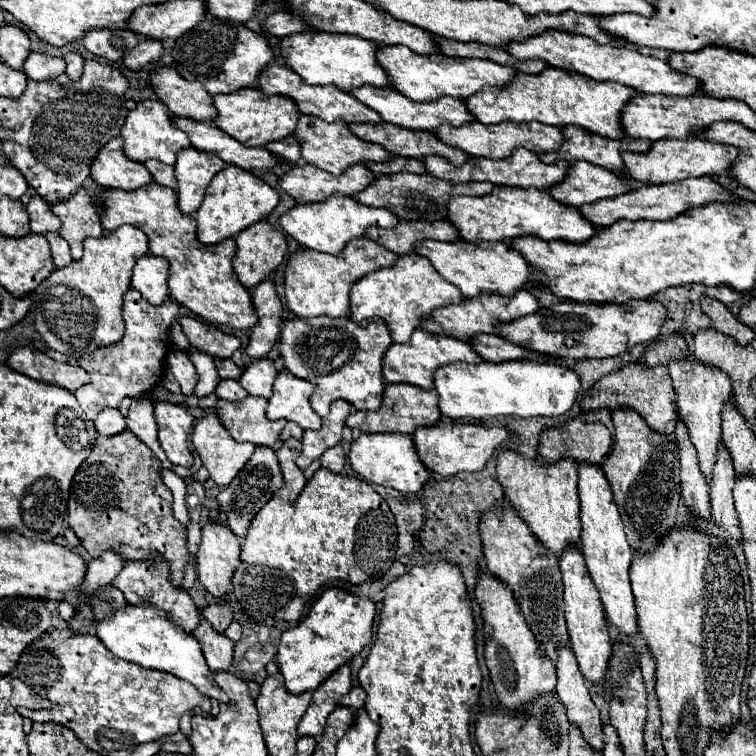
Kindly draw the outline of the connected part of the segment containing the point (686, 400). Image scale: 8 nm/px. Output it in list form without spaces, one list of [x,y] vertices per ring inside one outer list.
[[[688,355],[688,359],[676,359],[676,361],[668,363],[668,369],[670,369],[670,377],[674,381],[674,389],[676,389],[678,413],[684,419],[688,433],[690,433],[690,441],[698,451],[700,469],[706,475],[706,479],[710,479],[712,467],[716,463],[720,433],[722,433],[722,429],[720,429],[722,409],[724,409],[724,403],[732,395],[730,379],[718,367],[708,367],[706,363],[696,363],[696,359],[692,359],[692,355]]]

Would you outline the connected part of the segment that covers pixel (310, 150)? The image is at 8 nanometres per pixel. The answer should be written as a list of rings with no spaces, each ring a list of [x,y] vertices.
[[[300,115],[298,117],[298,125],[294,129],[294,137],[300,143],[302,149],[302,159],[310,165],[316,165],[332,175],[340,175],[344,173],[350,165],[356,163],[366,163],[366,161],[388,161],[392,155],[380,147],[380,145],[372,145],[368,141],[358,139],[344,121],[322,121],[320,117],[312,117],[312,115]]]

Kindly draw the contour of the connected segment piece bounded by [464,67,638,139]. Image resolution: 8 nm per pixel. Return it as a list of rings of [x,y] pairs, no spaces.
[[[546,67],[538,75],[516,73],[516,83],[512,83],[512,87],[504,87],[504,91],[496,91],[496,87],[484,87],[484,91],[478,91],[472,95],[472,99],[464,99],[464,105],[468,111],[472,111],[472,115],[476,115],[480,123],[486,125],[502,121],[538,121],[554,127],[580,125],[596,135],[622,139],[624,131],[620,127],[620,111],[634,95],[638,93],[630,87],[624,87],[622,83],[594,81],[580,73]]]

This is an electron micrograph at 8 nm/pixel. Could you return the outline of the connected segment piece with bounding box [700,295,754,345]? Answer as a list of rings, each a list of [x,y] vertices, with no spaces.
[[[704,295],[704,299],[700,299],[700,305],[702,305],[702,311],[712,319],[714,329],[718,329],[720,333],[734,337],[736,343],[740,345],[748,345],[754,339],[754,329],[740,323],[738,317],[724,303]]]

